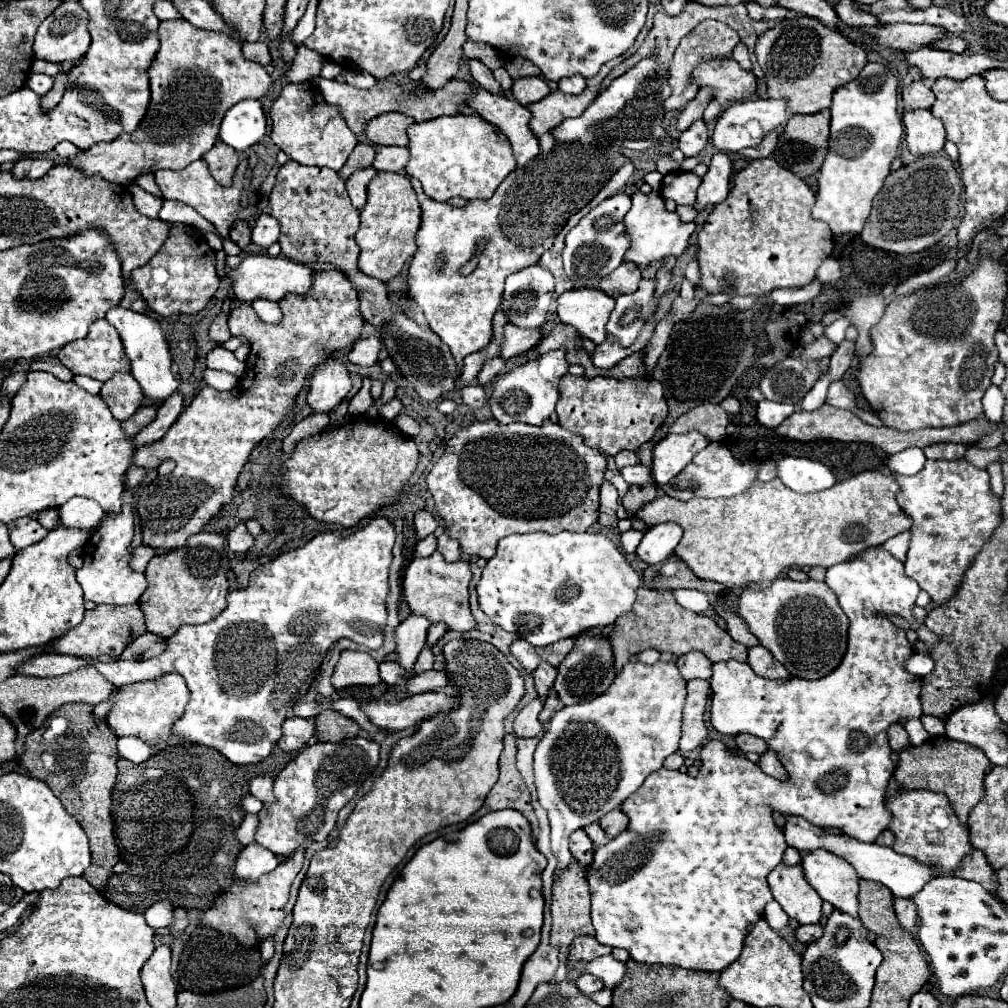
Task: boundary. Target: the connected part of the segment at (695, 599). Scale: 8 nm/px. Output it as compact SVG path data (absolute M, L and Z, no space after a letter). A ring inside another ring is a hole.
M676 590L674 596L680 606L684 606L686 610L692 610L696 614L704 614L710 608L710 596L698 592L698 590Z

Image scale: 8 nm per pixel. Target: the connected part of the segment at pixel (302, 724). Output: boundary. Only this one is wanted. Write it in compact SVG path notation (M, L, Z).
M286 718L282 724L282 738L278 740L278 746L284 752L298 752L308 744L308 740L314 736L314 724L308 718Z

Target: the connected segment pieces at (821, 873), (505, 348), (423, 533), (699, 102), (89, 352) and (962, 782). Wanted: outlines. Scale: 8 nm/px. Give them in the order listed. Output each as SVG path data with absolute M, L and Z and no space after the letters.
M814 850L801 861L808 884L822 900L834 908L858 918L858 874L844 858L828 850Z
M514 324L504 326L504 338L500 342L500 358L510 360L514 356L526 354L530 348L534 348L540 340L542 328L534 332L524 332L522 328L514 328Z
M418 512L416 516L414 516L414 526L416 526L416 534L418 534L418 540L424 540L426 536L430 536L434 530L436 530L436 526L438 526L438 522L436 522L436 518L434 518L434 514L432 512Z
M710 88L698 90L696 98L694 98L694 100L680 112L680 116L678 116L678 122L676 122L676 130L678 130L678 132L684 132L686 128L690 128L692 122L696 122L696 120L702 118L702 112L706 110L706 106L708 106L708 102L710 102L710 96L712 96L712 90L710 90Z
M96 320L90 328L90 334L82 340L74 340L66 346L60 348L58 356L56 356L68 370L72 370L72 374L84 374L90 378L96 378L100 382L110 380L116 372L130 372L130 362L128 356L124 352L122 340L116 332L114 326L110 326L106 320Z
M946 736L928 738L920 746L910 746L900 752L896 766L896 782L902 790L932 790L944 792L950 798L956 816L966 824L968 812L980 802L984 796L984 776L990 770L990 760L986 760L984 752L962 742L954 742Z

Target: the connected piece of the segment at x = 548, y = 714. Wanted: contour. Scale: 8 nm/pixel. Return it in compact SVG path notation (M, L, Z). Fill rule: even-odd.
M552 688L550 690L550 694L548 694L548 698L546 698L546 702L544 702L544 708L542 708L542 712L540 712L540 724L548 724L548 720L558 712L558 708L562 708L564 704L560 702L560 698L556 696L556 690Z

